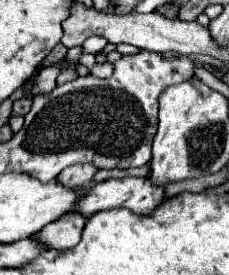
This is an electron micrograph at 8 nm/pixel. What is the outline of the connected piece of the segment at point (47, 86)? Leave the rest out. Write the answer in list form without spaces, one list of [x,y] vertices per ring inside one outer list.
[[[55,64],[55,66],[49,66],[49,68],[41,68],[39,70],[39,76],[35,78],[35,84],[31,88],[31,96],[39,96],[39,94],[47,94],[51,92],[57,84],[55,84],[55,78],[59,74],[59,68],[61,64]]]

